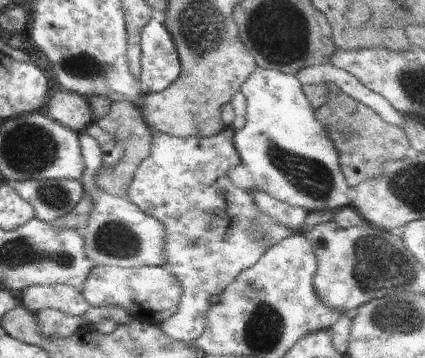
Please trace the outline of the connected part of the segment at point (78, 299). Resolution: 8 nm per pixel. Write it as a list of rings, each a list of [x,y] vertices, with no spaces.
[[[66,284],[33,285],[18,296],[21,305],[34,314],[44,308],[52,308],[71,317],[81,317],[91,308],[80,291]]]

